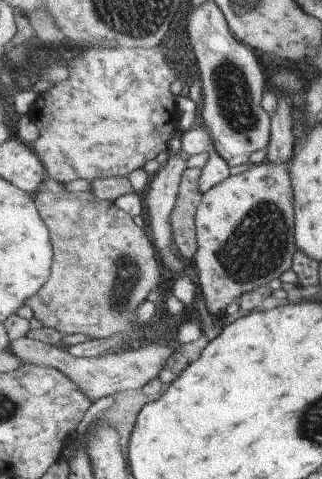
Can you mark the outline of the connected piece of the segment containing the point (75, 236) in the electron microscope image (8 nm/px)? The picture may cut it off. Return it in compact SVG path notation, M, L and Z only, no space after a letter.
M42 187L38 196L38 209L47 220L47 226L51 226L51 238L55 238L55 270L47 286L43 285L37 294L26 300L33 316L41 319L45 327L67 335L85 334L93 339L103 339L127 333L128 342L124 349L140 345L149 333L141 333L140 326L143 324L134 323L135 309L163 280L154 240L135 224L130 214L121 210L115 202L100 199L93 191L51 192Z

